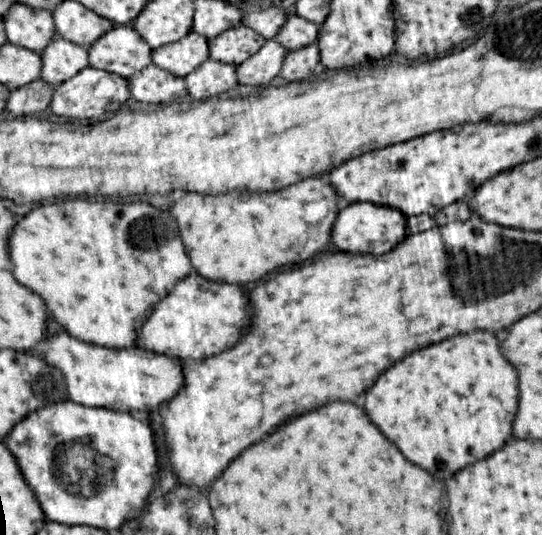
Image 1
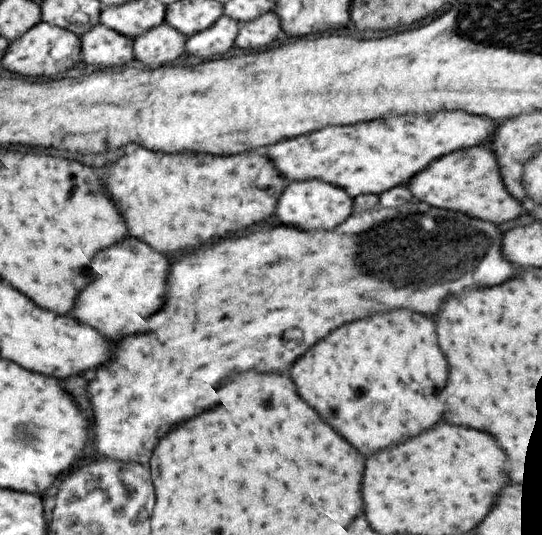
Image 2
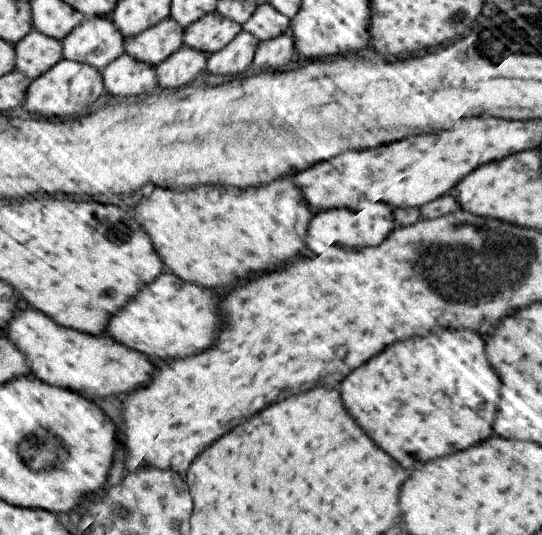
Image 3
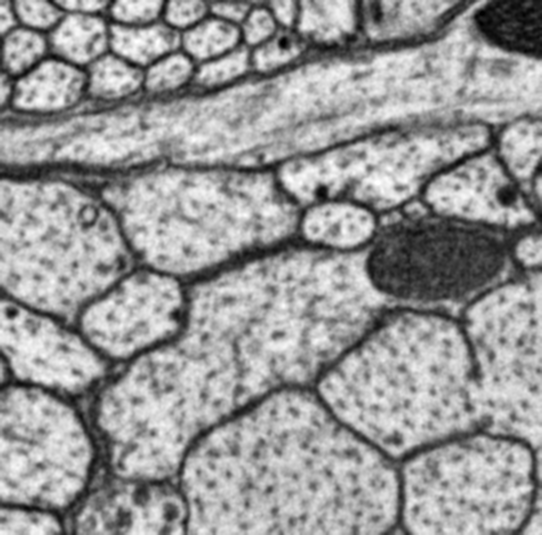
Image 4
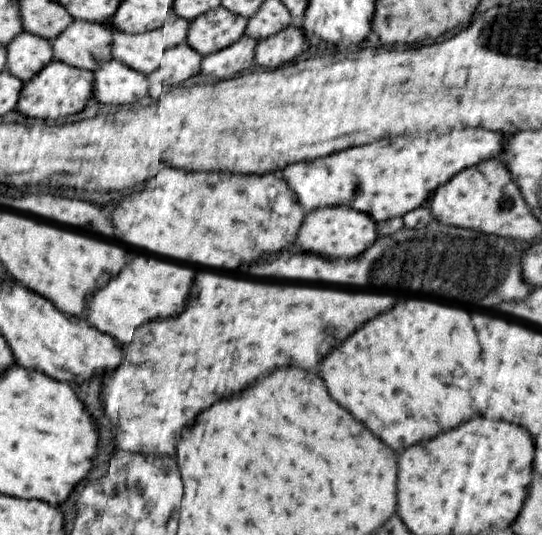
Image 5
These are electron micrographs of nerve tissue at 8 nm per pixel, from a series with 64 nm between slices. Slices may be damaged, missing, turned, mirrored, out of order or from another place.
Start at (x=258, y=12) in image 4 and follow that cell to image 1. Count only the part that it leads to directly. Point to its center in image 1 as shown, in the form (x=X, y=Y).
(x=296, y=33)

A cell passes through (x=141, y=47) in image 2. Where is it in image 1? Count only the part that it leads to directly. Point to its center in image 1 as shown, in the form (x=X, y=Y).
(x=213, y=78)

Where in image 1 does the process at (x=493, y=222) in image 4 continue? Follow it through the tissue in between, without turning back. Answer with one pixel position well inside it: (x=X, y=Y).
(x=527, y=197)

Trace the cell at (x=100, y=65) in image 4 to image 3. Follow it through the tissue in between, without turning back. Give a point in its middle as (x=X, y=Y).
(x=124, y=76)

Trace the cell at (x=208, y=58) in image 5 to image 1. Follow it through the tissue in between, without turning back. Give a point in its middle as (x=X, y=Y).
(x=265, y=65)

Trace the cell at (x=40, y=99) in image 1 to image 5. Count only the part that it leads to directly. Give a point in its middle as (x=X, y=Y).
(x=1, y=96)

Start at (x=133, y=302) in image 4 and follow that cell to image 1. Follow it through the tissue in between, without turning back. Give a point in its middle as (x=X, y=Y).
(x=198, y=319)

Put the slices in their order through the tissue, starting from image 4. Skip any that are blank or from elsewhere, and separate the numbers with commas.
4, 5, 2, 3, 1

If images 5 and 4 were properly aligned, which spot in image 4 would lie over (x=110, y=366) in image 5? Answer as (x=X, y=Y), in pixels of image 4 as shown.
(x=113, y=382)

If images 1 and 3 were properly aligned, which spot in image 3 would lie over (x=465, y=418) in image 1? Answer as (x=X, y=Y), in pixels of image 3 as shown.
(x=449, y=414)

